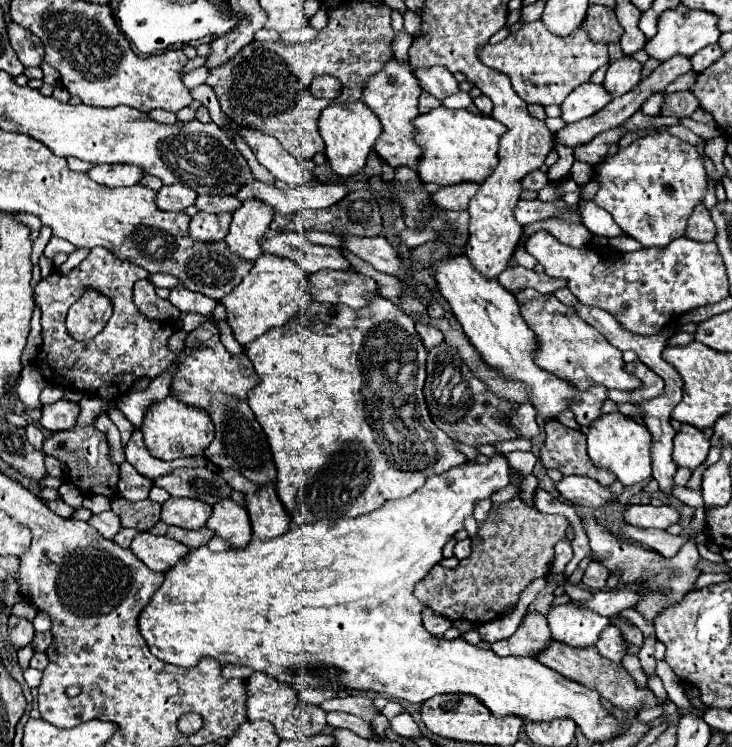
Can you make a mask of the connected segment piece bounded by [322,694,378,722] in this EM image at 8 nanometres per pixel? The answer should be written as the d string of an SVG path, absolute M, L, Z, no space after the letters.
M354 694L354 696L346 696L346 698L332 698L332 700L326 700L322 704L322 708L326 712L330 710L342 710L342 712L350 712L350 714L356 714L356 716L362 716L362 720L370 722L372 716L378 714L378 710L372 708L372 700L362 696L362 694Z

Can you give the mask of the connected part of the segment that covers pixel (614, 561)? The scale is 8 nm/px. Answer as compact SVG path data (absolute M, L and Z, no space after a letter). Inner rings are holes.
M582 514L580 522L582 522L582 528L586 530L588 540L590 540L590 550L592 550L590 558L594 562L604 564L608 574L622 572L620 582L624 586L628 586L630 582L634 582L638 586L640 600L636 604L636 610L650 624L654 624L654 616L658 616L658 612L662 612L662 608L680 604L680 600L686 596L686 592L696 588L696 580L702 574L702 570L698 566L700 564L700 554L694 548L694 544L688 542L688 544L682 546L682 550L674 558L664 558L662 554L656 554L650 548L642 548L640 544L634 544L634 542L624 542L618 536L610 534L592 514ZM642 578L646 578L646 580L642 580Z

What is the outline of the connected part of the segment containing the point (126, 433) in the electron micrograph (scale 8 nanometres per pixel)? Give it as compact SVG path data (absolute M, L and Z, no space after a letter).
M118 408L108 410L107 414L112 422L114 422L114 424L118 427L121 434L122 446L125 448L133 432L132 423L124 416L124 414L122 414Z

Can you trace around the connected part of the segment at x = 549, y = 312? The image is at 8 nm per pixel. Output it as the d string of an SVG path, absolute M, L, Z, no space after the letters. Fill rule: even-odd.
M526 288L514 296L522 308L524 320L540 340L538 358L536 358L540 368L556 374L558 378L568 380L578 390L586 390L592 386L606 386L608 390L642 388L642 382L626 372L622 352L614 348L610 342L606 342L606 338L596 328L586 324L574 312L574 308L562 304L554 294L540 294L532 288Z

